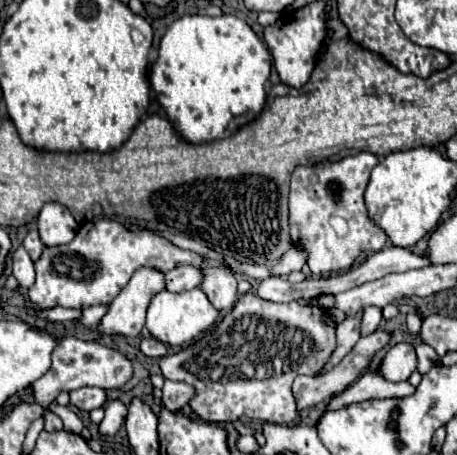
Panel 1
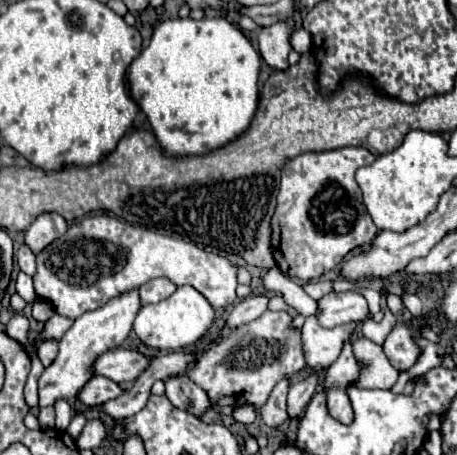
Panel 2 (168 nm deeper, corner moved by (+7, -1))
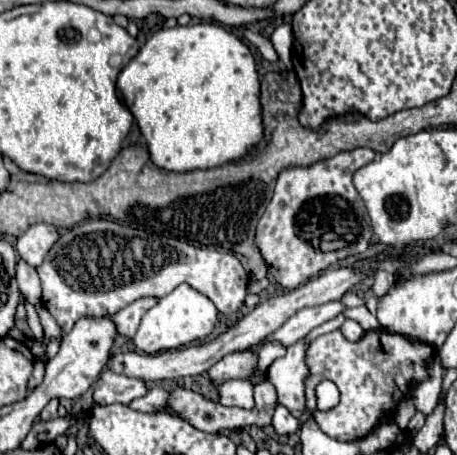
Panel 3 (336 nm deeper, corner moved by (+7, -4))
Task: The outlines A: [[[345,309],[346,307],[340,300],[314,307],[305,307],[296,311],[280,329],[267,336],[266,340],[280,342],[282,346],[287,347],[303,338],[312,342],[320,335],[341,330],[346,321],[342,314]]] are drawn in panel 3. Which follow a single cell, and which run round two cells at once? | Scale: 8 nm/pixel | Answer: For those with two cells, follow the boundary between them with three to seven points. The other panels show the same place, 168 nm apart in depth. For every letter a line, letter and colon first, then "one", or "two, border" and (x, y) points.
A: two, border (341, 314), (319, 324), (303, 337)

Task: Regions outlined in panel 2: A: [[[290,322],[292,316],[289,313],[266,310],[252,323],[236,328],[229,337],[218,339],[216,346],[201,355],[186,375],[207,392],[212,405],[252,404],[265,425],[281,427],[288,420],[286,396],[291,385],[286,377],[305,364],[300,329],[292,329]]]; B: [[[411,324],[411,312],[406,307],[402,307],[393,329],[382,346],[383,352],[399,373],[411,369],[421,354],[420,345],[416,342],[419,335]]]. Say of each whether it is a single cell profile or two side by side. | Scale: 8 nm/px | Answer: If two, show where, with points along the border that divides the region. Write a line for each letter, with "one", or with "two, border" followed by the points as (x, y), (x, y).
A: two, border (285, 379), (282, 378), (270, 390), (266, 400), (256, 409)
B: one

